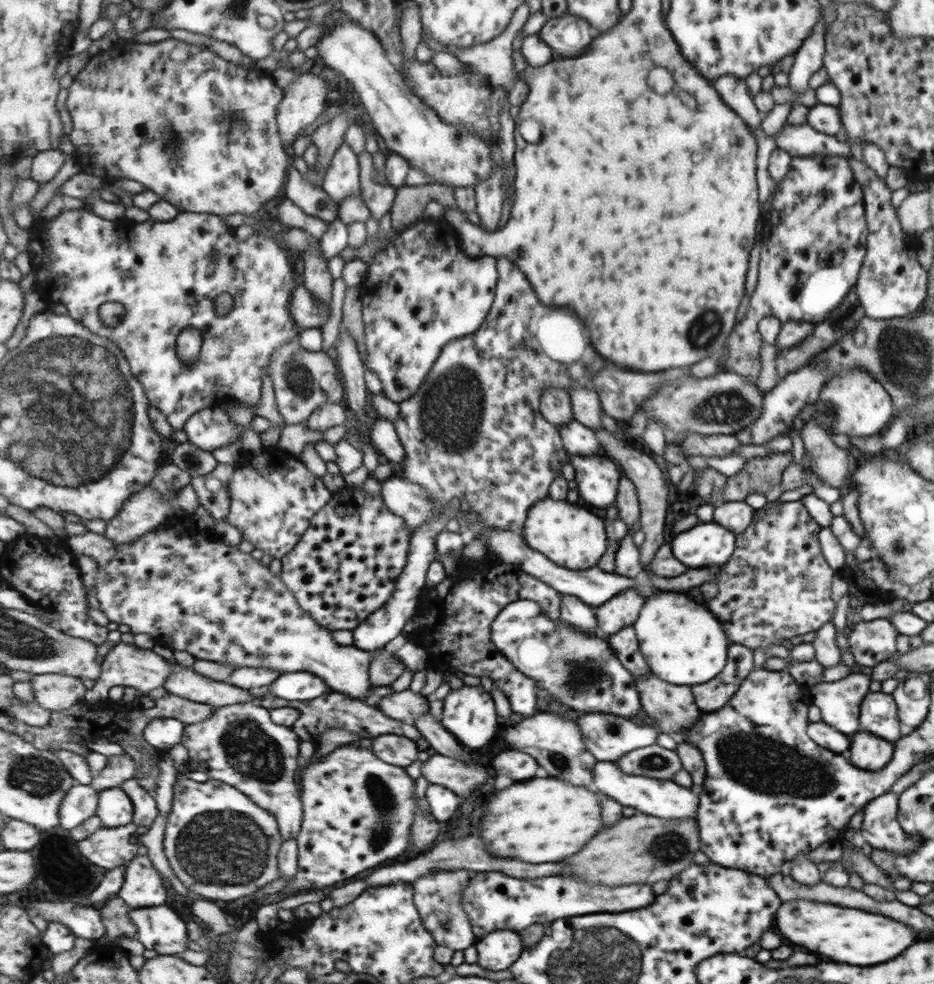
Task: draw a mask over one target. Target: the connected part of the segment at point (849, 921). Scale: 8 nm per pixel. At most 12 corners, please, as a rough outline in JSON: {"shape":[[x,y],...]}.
{"shape":[[782,902],[779,934],[833,962],[895,958],[915,932],[891,918]]}

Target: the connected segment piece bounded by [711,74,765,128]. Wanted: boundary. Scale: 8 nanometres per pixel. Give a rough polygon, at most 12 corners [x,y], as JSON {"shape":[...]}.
{"shape":[[725,74],[711,84],[750,128],[764,127],[743,78]]}

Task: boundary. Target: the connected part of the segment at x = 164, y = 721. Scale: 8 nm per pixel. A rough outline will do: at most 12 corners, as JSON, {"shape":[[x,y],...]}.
{"shape":[[174,717],[155,718],[144,738],[160,751],[181,745],[186,726]]}

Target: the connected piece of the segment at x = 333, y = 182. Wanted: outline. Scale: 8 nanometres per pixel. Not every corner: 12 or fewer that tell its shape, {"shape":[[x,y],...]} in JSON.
{"shape":[[343,143],[322,189],[339,205],[362,198],[360,157]]}

